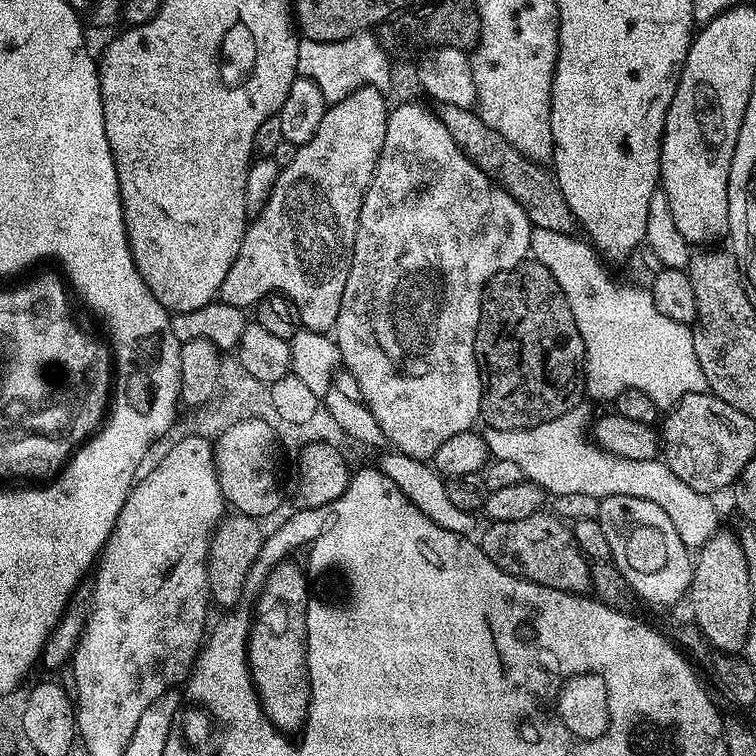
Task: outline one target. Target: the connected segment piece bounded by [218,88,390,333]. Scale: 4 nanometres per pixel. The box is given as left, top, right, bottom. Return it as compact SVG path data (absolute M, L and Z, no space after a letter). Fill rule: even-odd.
M360 88L325 111L314 138L297 147L294 162L280 170L263 210L245 227L238 258L234 258L234 266L230 266L220 287L220 302L248 310L263 296L279 294L298 309L303 327L326 333L335 329L352 265L362 202L372 185L376 163L386 142L390 104L384 99L385 93L376 88Z

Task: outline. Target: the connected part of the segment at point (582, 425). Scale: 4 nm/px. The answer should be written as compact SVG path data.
M584 406L571 408L562 418L542 422L522 430L494 430L485 427L482 435L488 444L492 460L514 462L525 478L544 488L552 496L558 494L590 494L603 500L606 496L646 498L662 509L666 518L678 530L678 538L689 550L698 550L718 531L716 504L711 495L693 490L670 470L663 459L631 460L615 456L599 443L588 441L590 420Z

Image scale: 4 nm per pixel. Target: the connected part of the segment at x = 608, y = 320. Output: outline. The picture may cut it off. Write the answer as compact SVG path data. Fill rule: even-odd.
M533 228L530 256L535 263L546 266L550 274L554 274L554 282L562 286L562 294L566 294L566 302L570 302L570 314L574 315L575 325L582 335L587 395L610 402L624 389L638 389L649 394L661 410L668 410L686 394L707 391L705 375L694 354L692 328L660 312L647 287L616 288L596 249L587 239L577 236L549 228Z

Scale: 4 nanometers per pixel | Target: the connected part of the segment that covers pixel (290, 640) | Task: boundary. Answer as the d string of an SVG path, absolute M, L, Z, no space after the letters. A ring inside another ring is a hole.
M280 564L268 576L260 597L256 600L256 621L248 636L248 664L252 667L254 695L268 721L285 734L299 733L305 727L308 704L312 701L308 665L308 593L310 580L296 564Z

